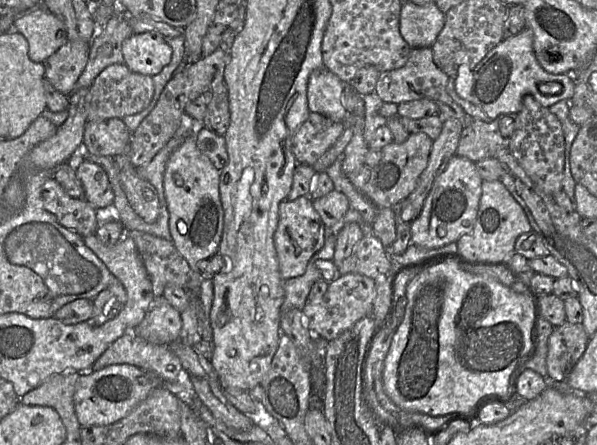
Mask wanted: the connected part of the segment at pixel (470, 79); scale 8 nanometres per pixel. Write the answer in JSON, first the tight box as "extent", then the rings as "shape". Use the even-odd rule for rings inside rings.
{"extent":[447,27,575,122],"shape":[[[529,27],[515,36],[504,38],[473,68],[460,69],[457,75],[449,77],[447,92],[469,116],[485,122],[491,122],[501,115],[517,114],[522,109],[526,95],[531,95],[546,108],[560,101],[570,101],[575,90],[574,80],[567,74],[551,74],[542,68],[534,54],[533,38],[533,31]]]}

